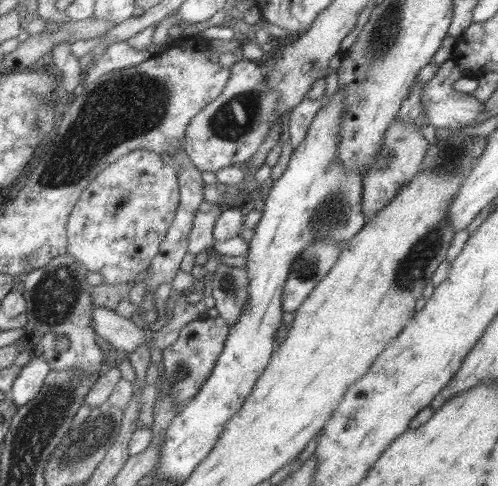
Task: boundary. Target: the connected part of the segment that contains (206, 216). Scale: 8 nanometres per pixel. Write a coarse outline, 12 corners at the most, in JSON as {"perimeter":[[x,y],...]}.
{"perimeter":[[203,200],[195,209],[187,253],[213,248],[212,230],[222,208]]}

